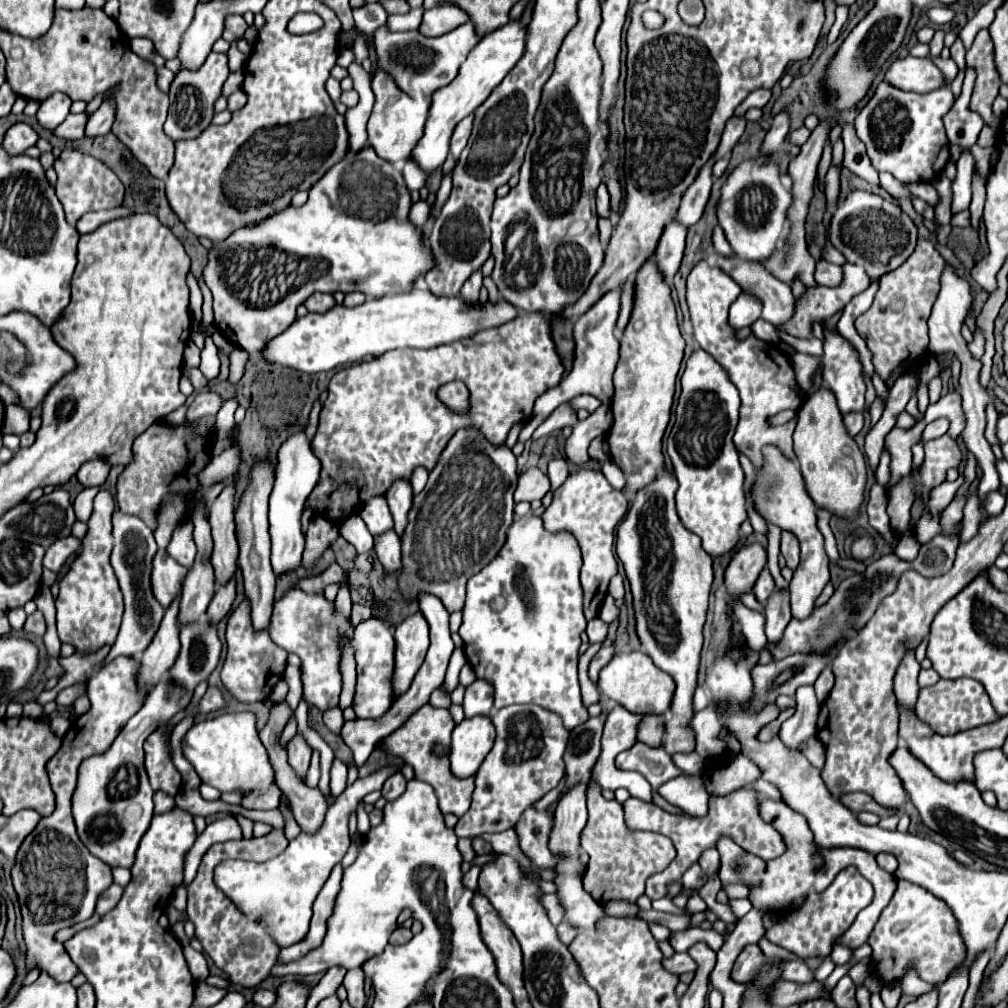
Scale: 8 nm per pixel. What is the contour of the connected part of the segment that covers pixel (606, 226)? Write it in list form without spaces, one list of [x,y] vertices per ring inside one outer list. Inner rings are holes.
[[[598,218],[598,228],[599,228],[599,239],[602,246],[607,248],[609,240],[612,235],[612,230],[614,226],[611,221],[607,218]]]

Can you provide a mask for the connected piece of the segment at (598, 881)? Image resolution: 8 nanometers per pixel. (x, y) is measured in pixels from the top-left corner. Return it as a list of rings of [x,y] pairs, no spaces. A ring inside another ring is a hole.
[[[593,784],[587,786],[587,810],[589,820],[581,832],[581,848],[589,854],[587,872],[583,876],[585,890],[597,900],[623,898],[635,902],[645,892],[647,878],[665,870],[675,858],[673,842],[661,834],[627,830],[623,806],[619,802],[605,800],[601,790]]]

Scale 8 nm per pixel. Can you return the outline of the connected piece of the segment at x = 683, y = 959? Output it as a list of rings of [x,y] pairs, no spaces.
[[[675,952],[671,958],[663,958],[663,966],[669,970],[669,972],[675,972],[675,974],[683,974],[685,972],[691,972],[697,968],[697,962],[693,962],[693,958],[689,954],[679,954]]]

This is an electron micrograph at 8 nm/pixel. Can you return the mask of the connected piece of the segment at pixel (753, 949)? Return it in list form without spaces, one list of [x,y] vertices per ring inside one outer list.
[[[749,944],[741,950],[741,954],[737,956],[737,962],[731,970],[731,978],[735,982],[747,982],[749,978],[753,978],[753,974],[763,968],[767,962],[767,958],[763,956],[763,952],[759,950],[757,944]]]

